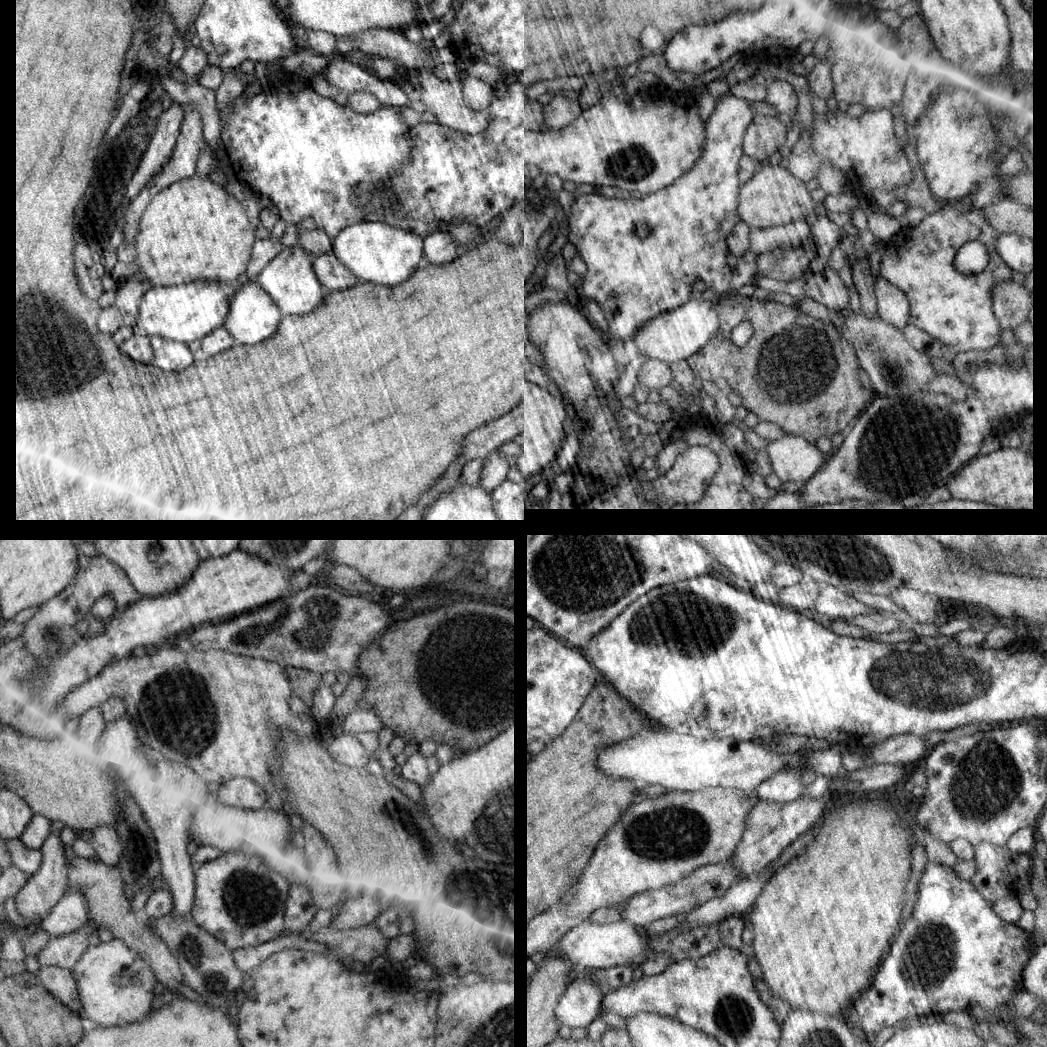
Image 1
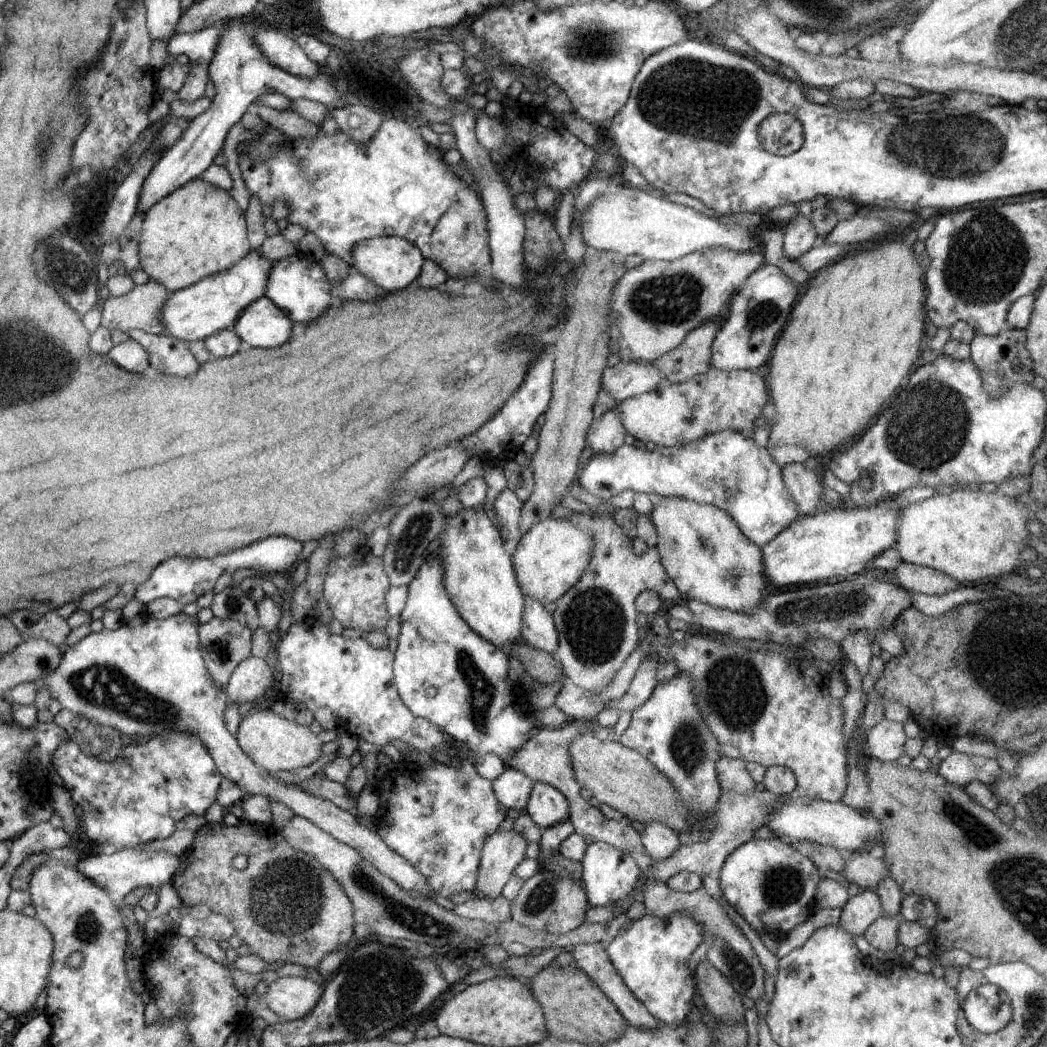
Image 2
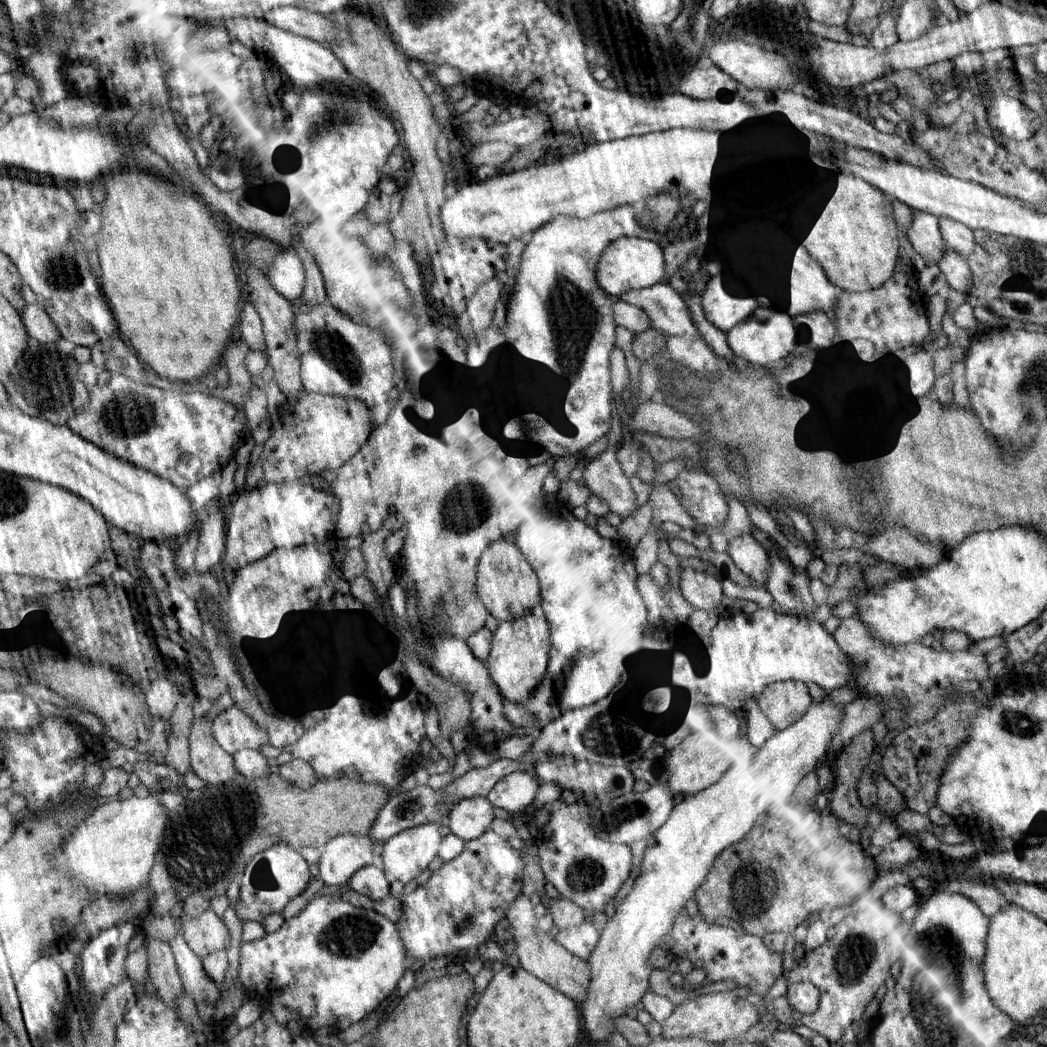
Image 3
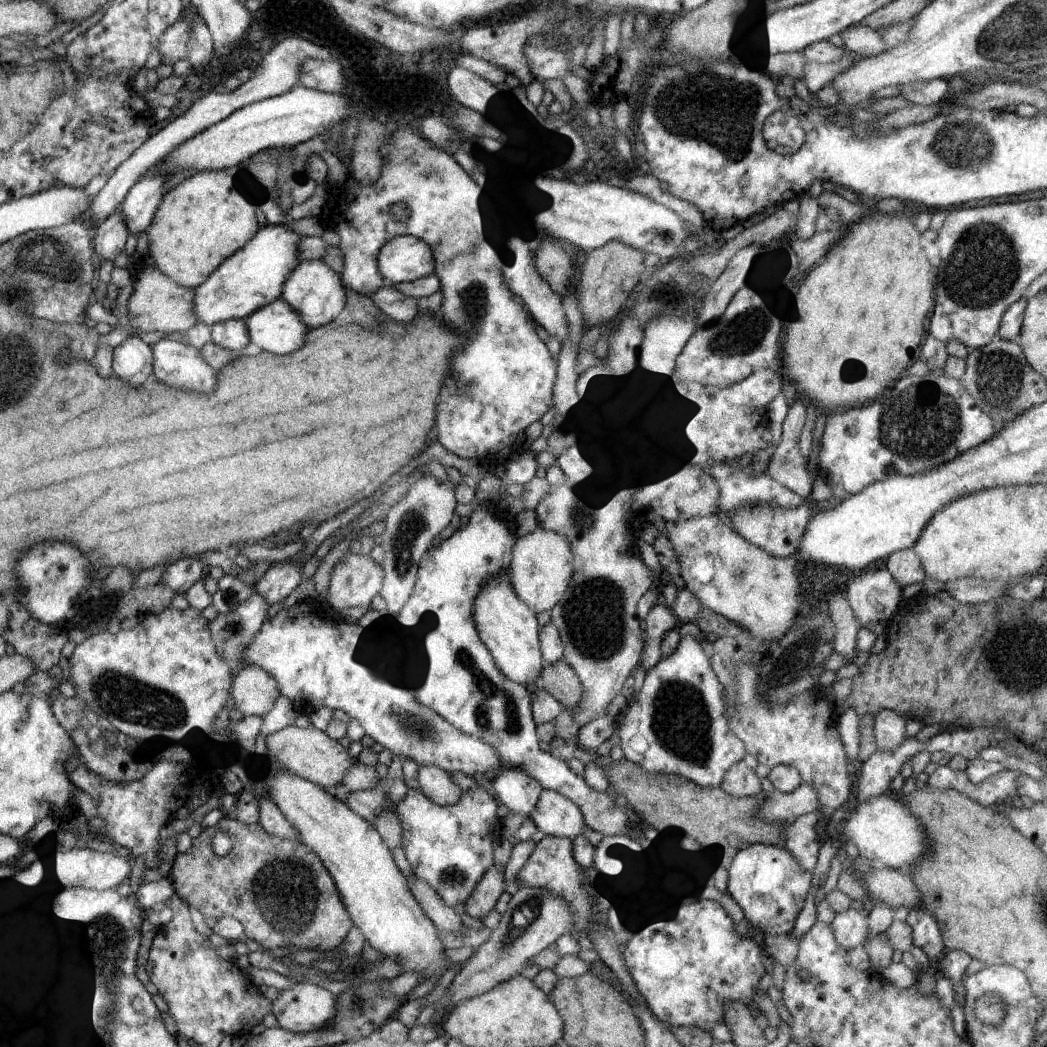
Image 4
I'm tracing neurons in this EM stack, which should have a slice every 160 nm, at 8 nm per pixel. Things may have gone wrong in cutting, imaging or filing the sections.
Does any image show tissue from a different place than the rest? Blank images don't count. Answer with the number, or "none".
none

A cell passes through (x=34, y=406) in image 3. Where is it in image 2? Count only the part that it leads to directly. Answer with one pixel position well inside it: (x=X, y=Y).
(x=1003, y=360)

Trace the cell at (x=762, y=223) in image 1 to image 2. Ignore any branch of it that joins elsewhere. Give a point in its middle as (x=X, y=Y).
(x=277, y=745)

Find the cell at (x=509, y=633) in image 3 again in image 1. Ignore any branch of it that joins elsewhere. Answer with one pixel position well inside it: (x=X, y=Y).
(x=963, y=12)

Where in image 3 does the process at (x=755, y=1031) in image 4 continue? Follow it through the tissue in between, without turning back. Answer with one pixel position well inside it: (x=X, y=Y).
(x=278, y=1041)

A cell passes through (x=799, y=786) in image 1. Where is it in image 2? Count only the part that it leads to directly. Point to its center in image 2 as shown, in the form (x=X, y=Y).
(x=800, y=235)

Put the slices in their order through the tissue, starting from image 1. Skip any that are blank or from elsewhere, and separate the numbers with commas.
1, 2, 4, 3

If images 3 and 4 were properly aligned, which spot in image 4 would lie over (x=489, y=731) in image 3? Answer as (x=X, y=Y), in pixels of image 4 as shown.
(x=552, y=737)

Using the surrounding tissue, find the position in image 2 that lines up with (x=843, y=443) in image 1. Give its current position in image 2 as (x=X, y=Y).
(x=326, y=978)

